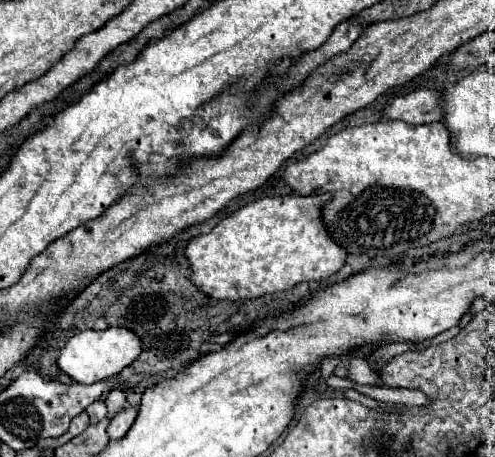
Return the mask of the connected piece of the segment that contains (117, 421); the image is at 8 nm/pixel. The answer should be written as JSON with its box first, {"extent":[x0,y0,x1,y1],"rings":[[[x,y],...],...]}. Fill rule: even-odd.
{"extent":[108,409,136,441],"rings":[[[124,409],[124,411],[120,411],[118,415],[114,415],[112,417],[112,421],[110,421],[110,425],[108,425],[108,437],[110,437],[110,441],[118,441],[122,435],[126,435],[128,431],[130,431],[130,427],[132,427],[132,423],[134,423],[134,419],[136,419],[136,409]]]}

